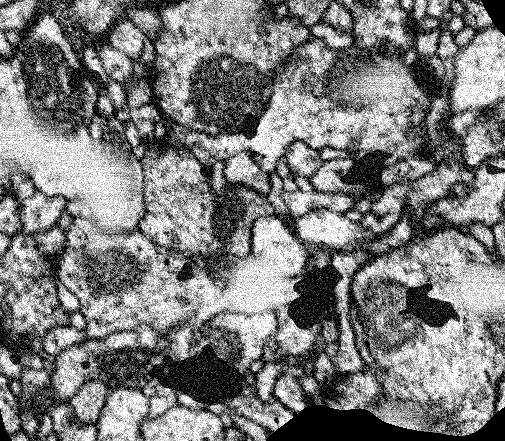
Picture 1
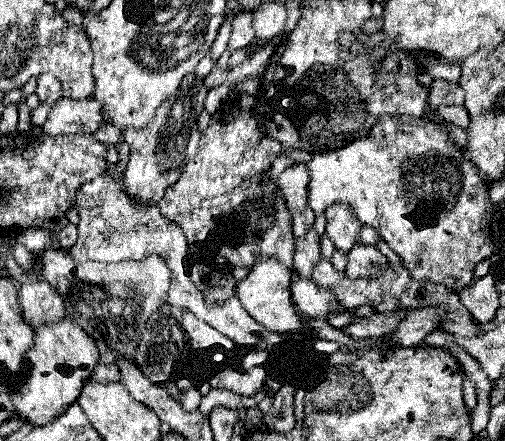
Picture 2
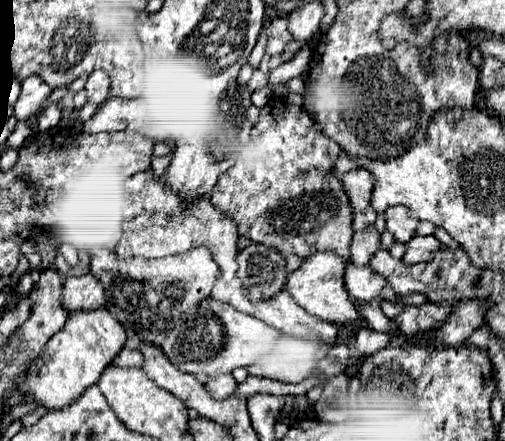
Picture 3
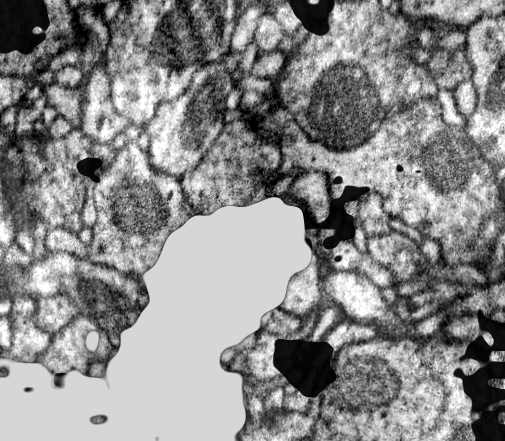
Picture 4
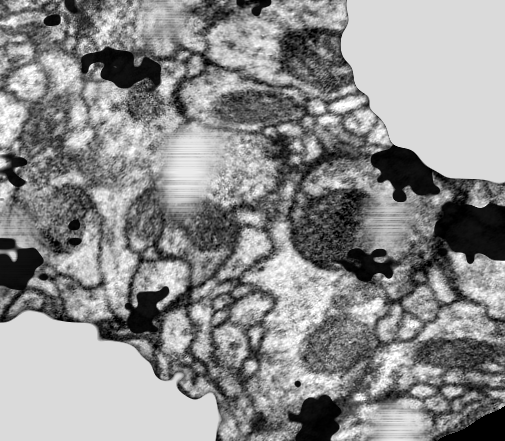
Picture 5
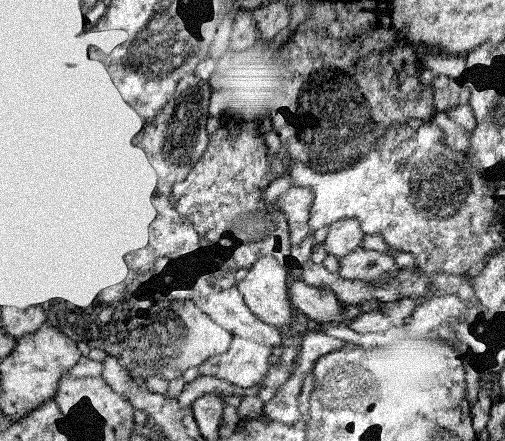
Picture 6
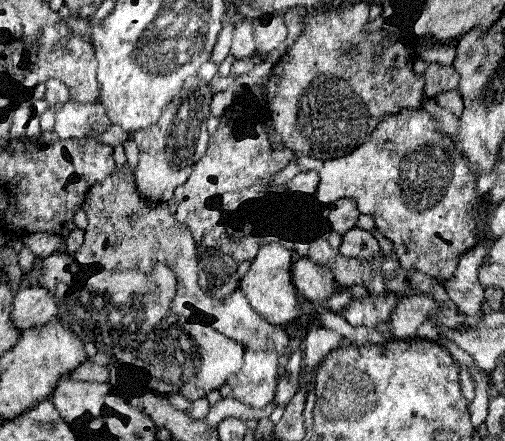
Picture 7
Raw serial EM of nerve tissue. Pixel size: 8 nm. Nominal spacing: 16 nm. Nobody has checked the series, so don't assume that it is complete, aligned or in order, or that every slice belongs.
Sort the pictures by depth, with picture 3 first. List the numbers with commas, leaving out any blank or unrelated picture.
3, 2, 7, 6, 5, 1, 4

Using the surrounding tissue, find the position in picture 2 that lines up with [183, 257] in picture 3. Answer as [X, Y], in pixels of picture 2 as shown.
[138, 261]

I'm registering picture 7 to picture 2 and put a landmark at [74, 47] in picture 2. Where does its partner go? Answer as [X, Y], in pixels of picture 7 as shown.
[79, 54]

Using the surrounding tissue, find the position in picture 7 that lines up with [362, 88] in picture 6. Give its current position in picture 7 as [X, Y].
[356, 88]

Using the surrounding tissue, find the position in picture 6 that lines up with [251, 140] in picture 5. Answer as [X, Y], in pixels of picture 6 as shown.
[214, 147]

